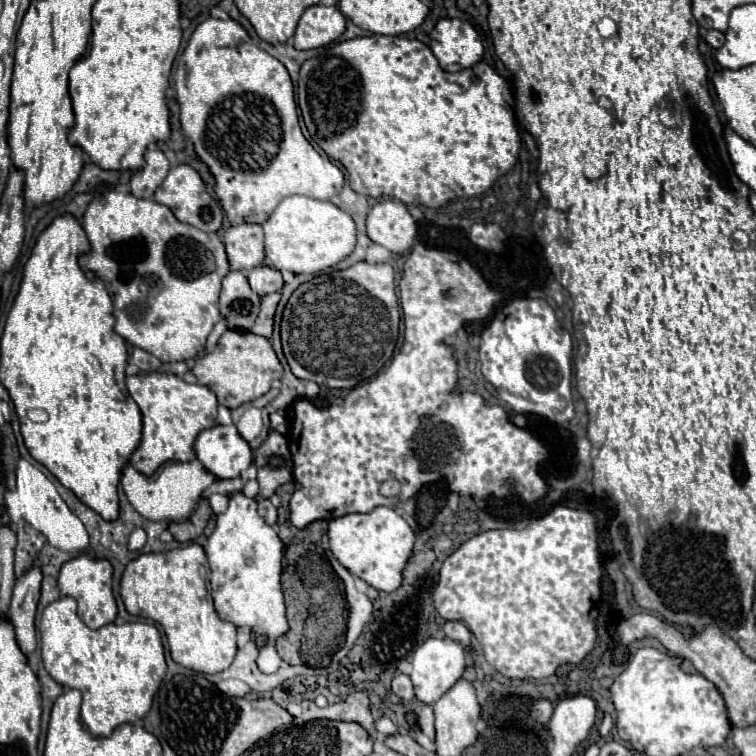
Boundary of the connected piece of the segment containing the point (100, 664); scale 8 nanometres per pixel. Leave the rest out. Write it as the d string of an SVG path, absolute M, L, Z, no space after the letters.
M62 596L46 606L40 622L40 636L42 636L42 660L48 674L62 686L78 688L82 692L82 722L88 726L88 730L94 736L110 736L110 732L118 724L132 724L136 720L142 720L146 712L152 706L154 694L158 690L158 684L166 676L166 660L164 660L164 646L160 632L154 624L144 622L126 622L122 626L118 624L106 624L98 630L88 628L76 614L76 600Z

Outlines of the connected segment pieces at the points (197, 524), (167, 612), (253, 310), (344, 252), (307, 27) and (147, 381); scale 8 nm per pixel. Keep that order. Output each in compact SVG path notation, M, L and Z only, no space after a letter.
M202 498L198 502L198 508L194 510L194 514L188 520L184 520L184 522L170 522L168 530L172 532L172 536L178 542L190 542L190 540L196 540L202 534L202 530L206 528L210 516L212 516L212 508L210 508L208 500Z
M186 544L168 552L158 552L158 554L140 554L138 558L130 560L120 582L120 594L124 600L124 606L130 614L150 618L158 624L164 626L168 646L170 646L170 656L174 662L196 670L204 674L216 674L226 670L234 656L236 656L236 626L224 618L218 616L214 602L208 598L206 582L200 574L202 566L206 566L206 552L200 544Z
M228 272L222 280L220 314L228 328L250 330L260 312L260 296L252 292L244 272Z
M288 196L270 218L262 224L264 248L276 270L288 270L294 274L314 274L336 266L340 260L352 254L356 246L356 226L350 214L342 212L332 202L314 200L308 196Z
M310 6L296 28L294 48L310 50L334 42L346 30L346 18L336 6Z
M140 372L136 376L128 376L126 388L142 412L142 440L130 456L130 464L138 472L152 476L164 462L194 460L194 440L198 432L216 424L218 402L214 392L200 384L188 384L166 372Z

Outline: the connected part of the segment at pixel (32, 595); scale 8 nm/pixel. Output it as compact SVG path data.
M34 564L16 580L12 602L10 602L8 616L16 628L18 646L26 656L30 656L36 648L34 614L40 598L40 586L42 586L42 570L38 568L38 564Z

